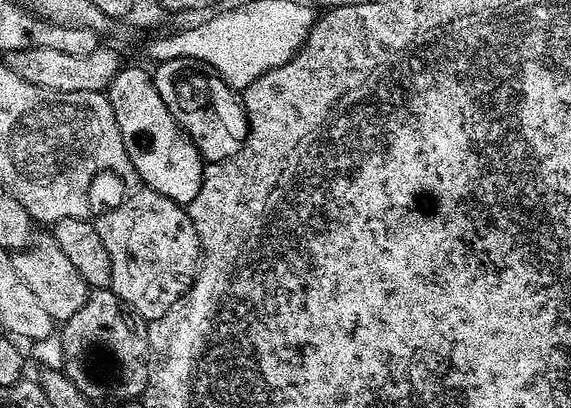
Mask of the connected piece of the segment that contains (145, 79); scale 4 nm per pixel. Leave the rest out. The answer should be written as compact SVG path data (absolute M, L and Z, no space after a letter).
M125 65L112 78L106 93L137 179L144 181L147 189L187 207L198 196L198 188L202 188L206 163L187 132L170 116L170 108L162 104L155 77L140 66Z

